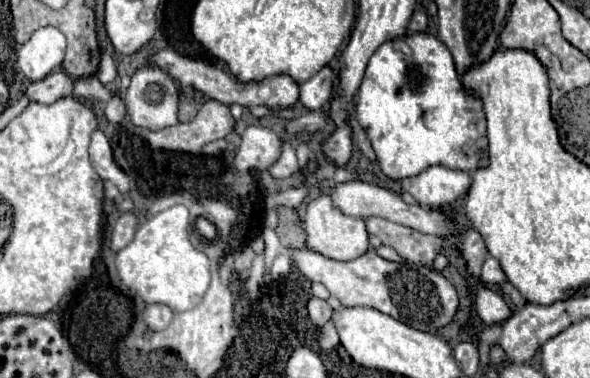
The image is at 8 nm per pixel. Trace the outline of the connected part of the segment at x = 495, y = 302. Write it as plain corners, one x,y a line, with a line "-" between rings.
478,286
474,288
474,294
476,294
476,312
484,324
504,322
510,316
508,304
498,292
492,292
492,288

